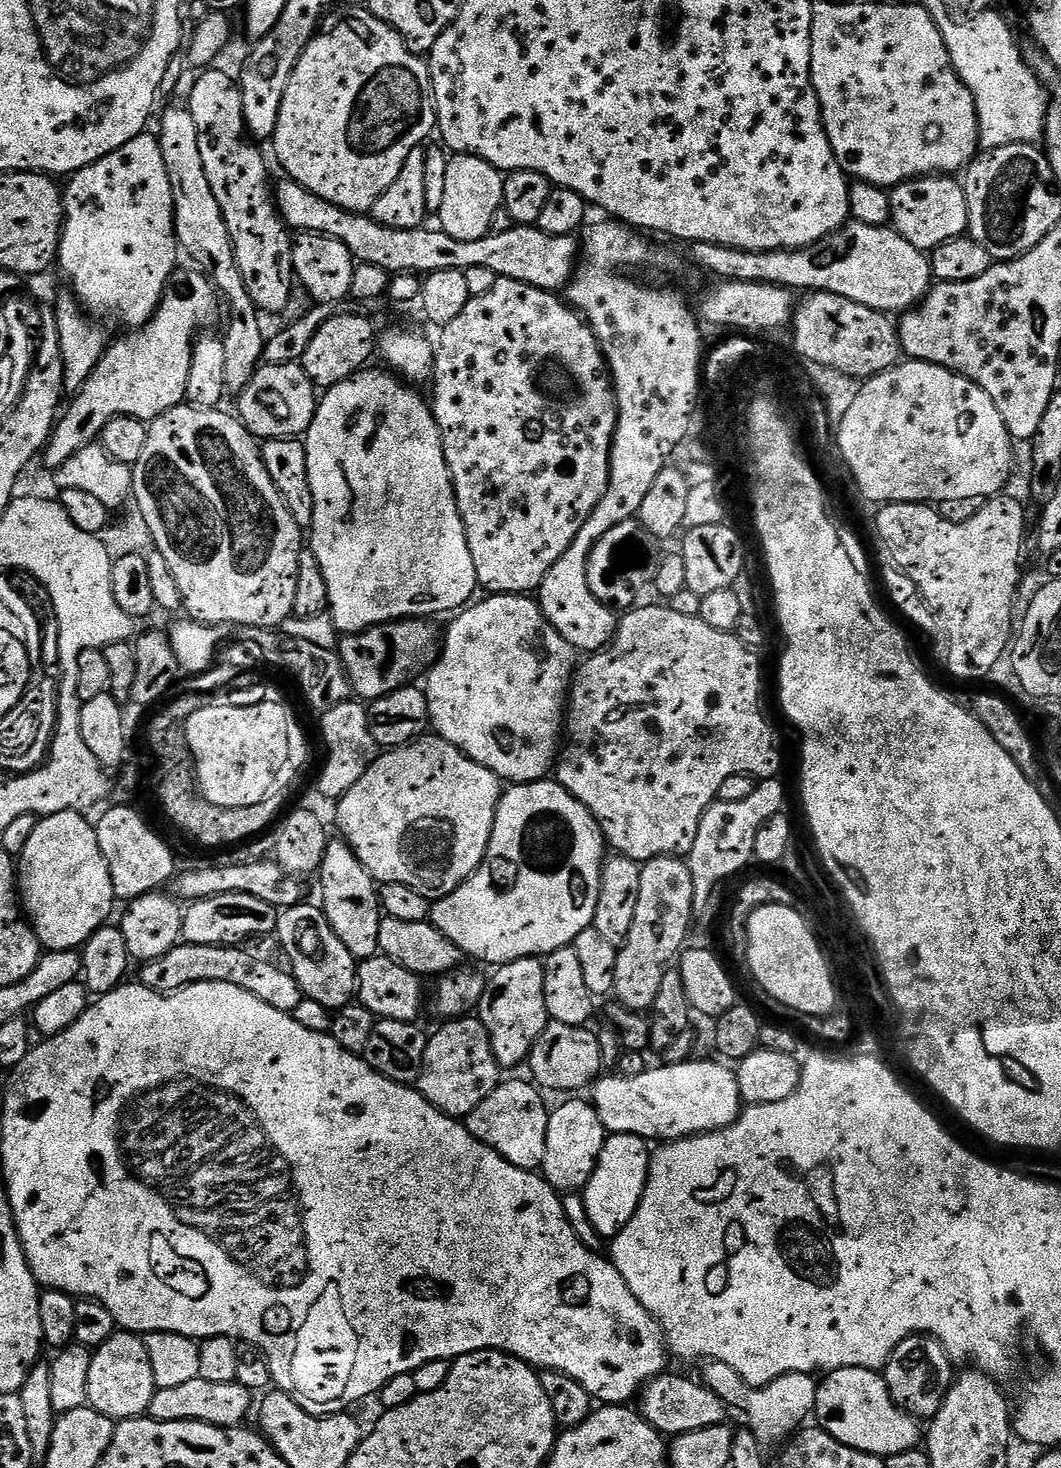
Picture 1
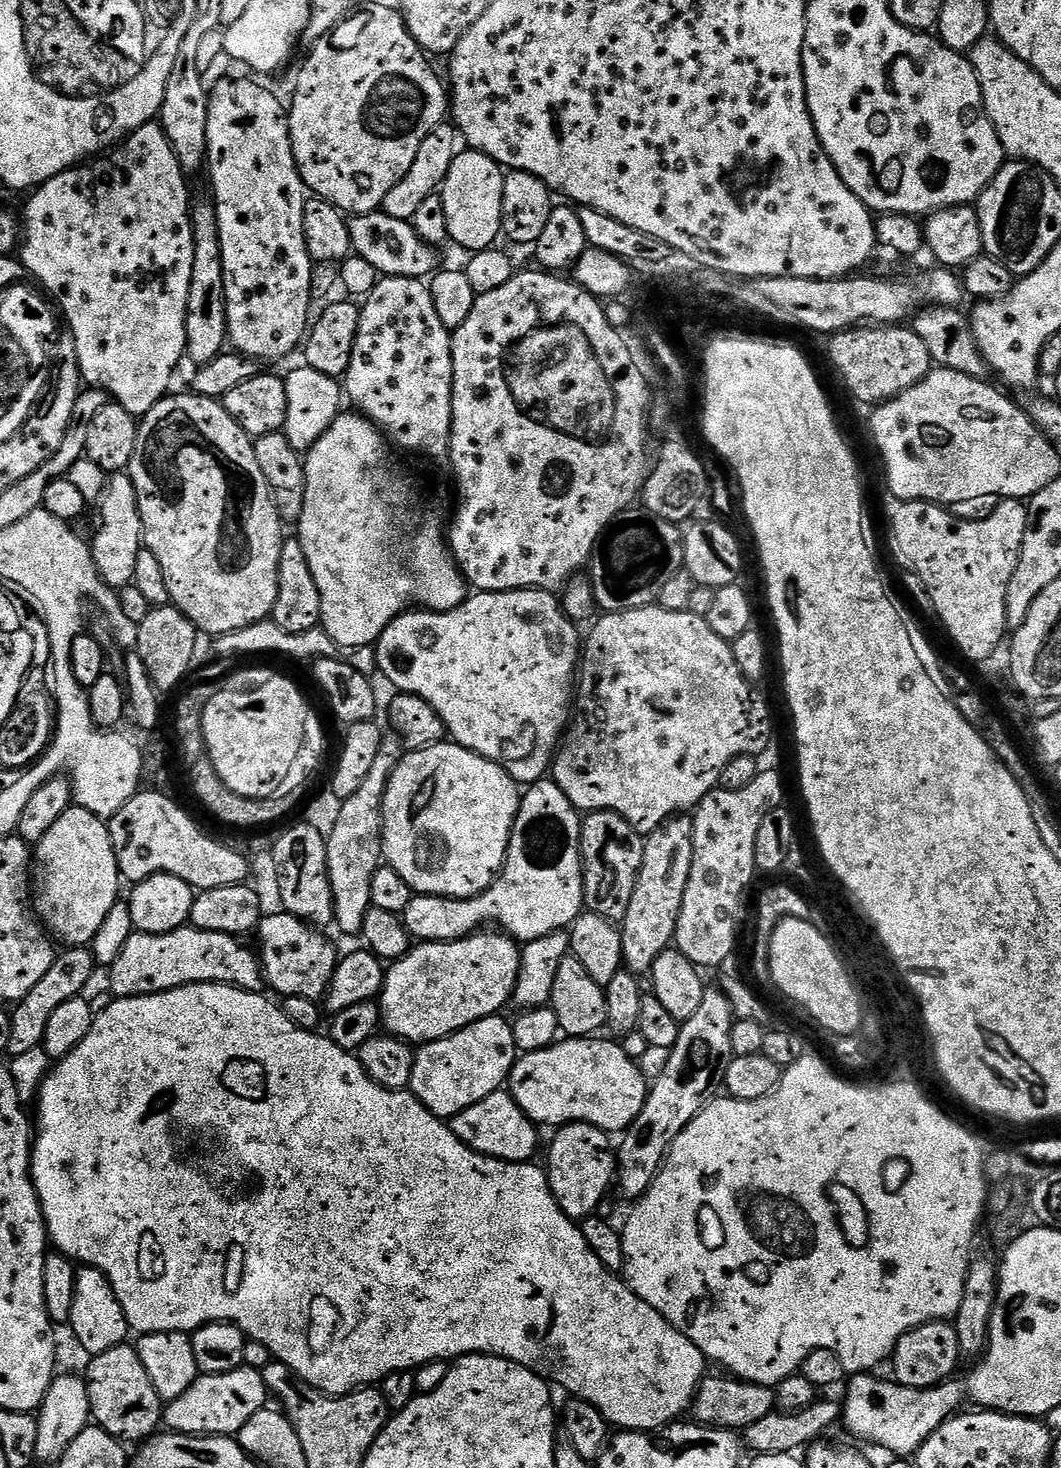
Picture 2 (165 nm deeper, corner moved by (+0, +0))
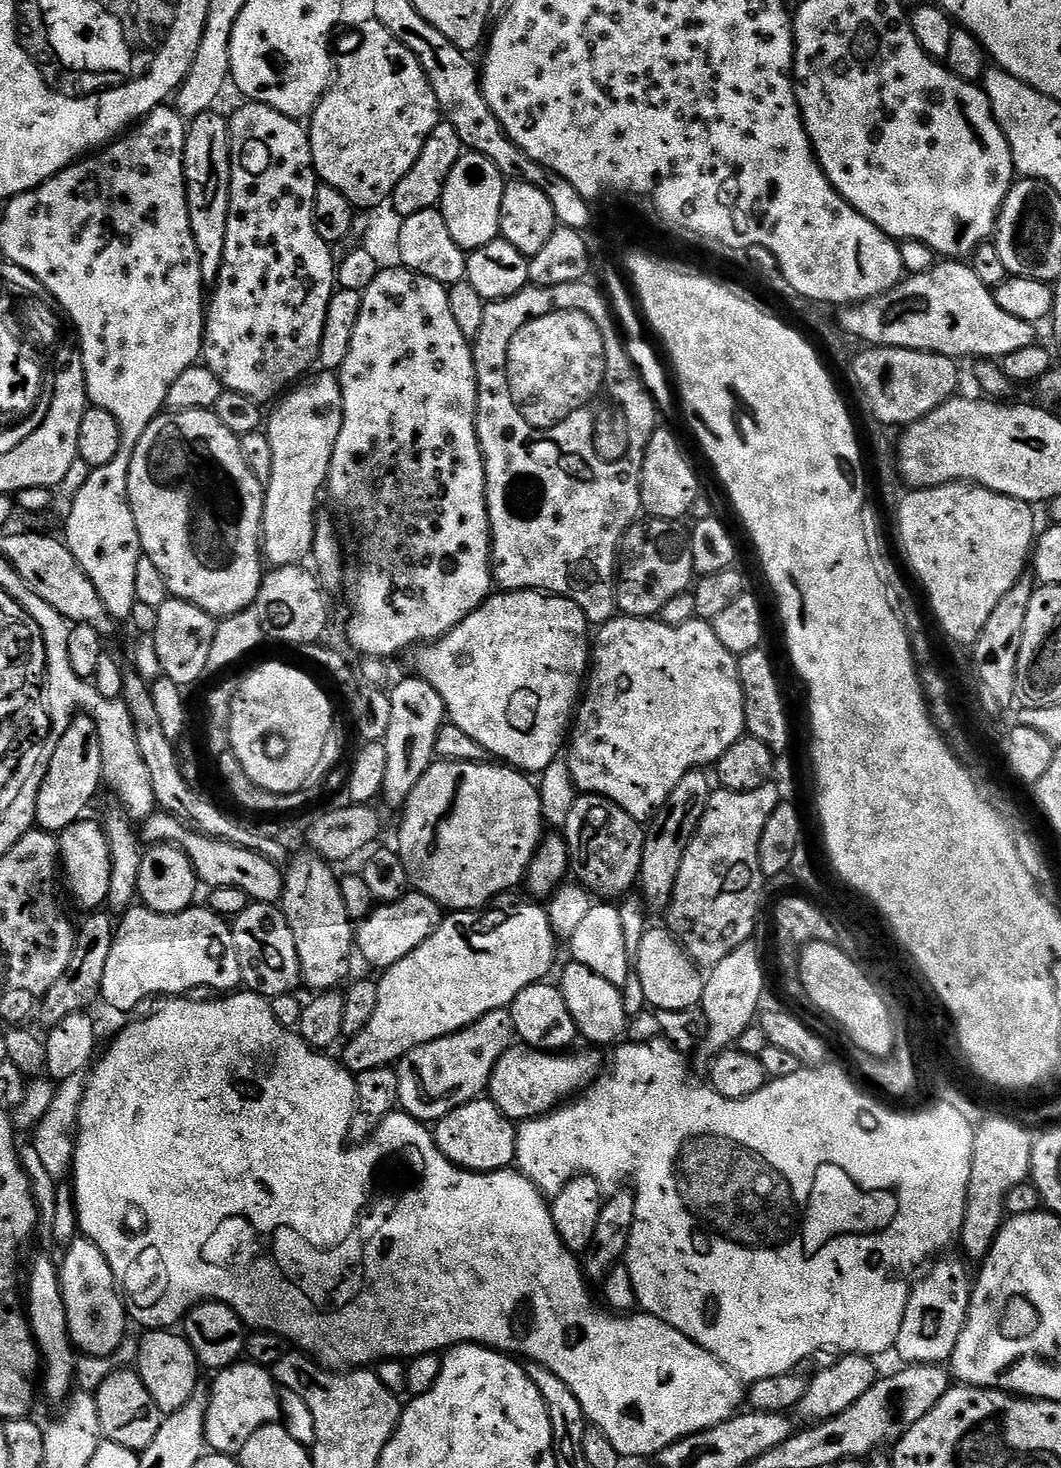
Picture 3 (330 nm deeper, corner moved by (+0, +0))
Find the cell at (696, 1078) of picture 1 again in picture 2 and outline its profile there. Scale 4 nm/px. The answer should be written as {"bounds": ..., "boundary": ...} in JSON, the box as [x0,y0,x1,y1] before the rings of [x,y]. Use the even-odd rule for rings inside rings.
{"bounds":[506,1038,650,1134],"boundary":[[[564,1038],[548,1048],[523,1053],[517,1059],[511,1074],[508,1075],[506,1088],[512,1093],[514,1102],[518,1102],[518,1106],[522,1106],[524,1113],[532,1119],[533,1124],[593,1124],[609,1134],[620,1134],[632,1125],[638,1114],[642,1114],[642,1106],[646,1102],[650,1087],[649,1077],[645,1076],[637,1061],[629,1058],[623,1043],[612,1038],[600,1039]]]}

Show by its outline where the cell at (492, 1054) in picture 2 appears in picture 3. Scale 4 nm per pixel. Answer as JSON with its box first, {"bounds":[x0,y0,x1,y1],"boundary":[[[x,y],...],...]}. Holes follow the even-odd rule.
{"bounds":[398,1008,517,1122],"boundary":[[[499,1008],[449,1036],[426,1042],[398,1062],[399,1107],[421,1122],[435,1122],[485,1095],[497,1062],[517,1039],[511,1011]]]}

